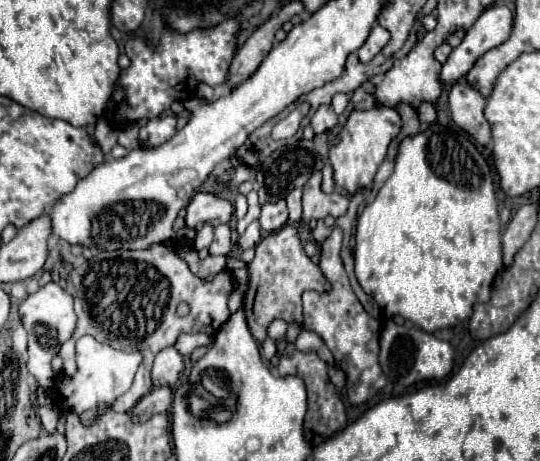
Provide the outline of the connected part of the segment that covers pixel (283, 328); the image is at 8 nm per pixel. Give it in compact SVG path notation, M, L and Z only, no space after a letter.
M283 319L271 321L271 325L269 325L269 337L271 337L271 339L279 341L281 337L285 337L285 333L287 333L287 323L285 323Z

